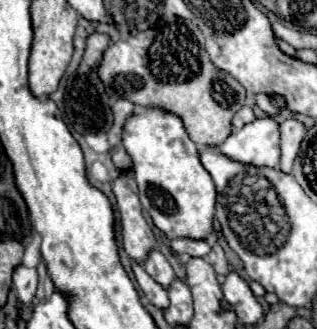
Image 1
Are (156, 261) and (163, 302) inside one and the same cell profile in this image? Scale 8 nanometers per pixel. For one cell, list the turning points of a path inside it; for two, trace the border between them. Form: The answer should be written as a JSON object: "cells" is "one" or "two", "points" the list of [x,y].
{"cells":"two","points":[[142,265],[145,272],[155,282],[158,282],[165,290],[168,290]]}

